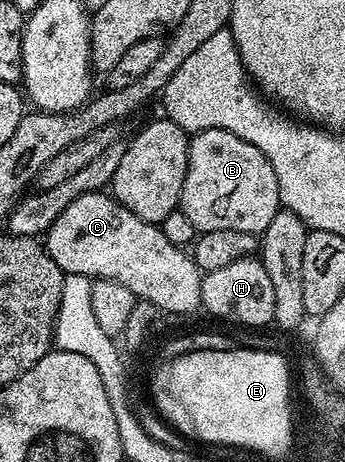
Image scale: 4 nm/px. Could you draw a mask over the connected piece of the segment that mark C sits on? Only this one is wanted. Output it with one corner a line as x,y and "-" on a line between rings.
106,192
82,194
72,200
61,212
59,218
44,234
47,252
56,260
63,275
83,274
86,278
97,280
107,278
124,284
135,299
150,302
159,312
170,314
190,314
202,306
203,271
198,269
193,257
183,247
174,246
168,236
164,236
161,225
140,220
128,208
119,204
118,199

